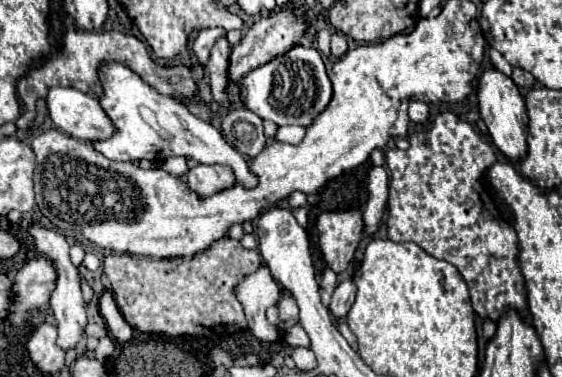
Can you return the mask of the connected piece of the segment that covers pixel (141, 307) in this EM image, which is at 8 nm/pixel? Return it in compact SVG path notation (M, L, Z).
M222 238L214 242L208 250L194 254L192 258L172 258L172 260L150 260L130 254L108 254L104 256L104 272L112 282L114 300L124 314L126 322L140 330L140 332L158 332L168 336L182 336L182 334L194 334L194 336L206 336L212 340L220 340L234 330L246 328L246 318L242 304L234 298L234 286L246 278L246 274L252 274L262 264L258 250L246 250L240 246L238 240Z

